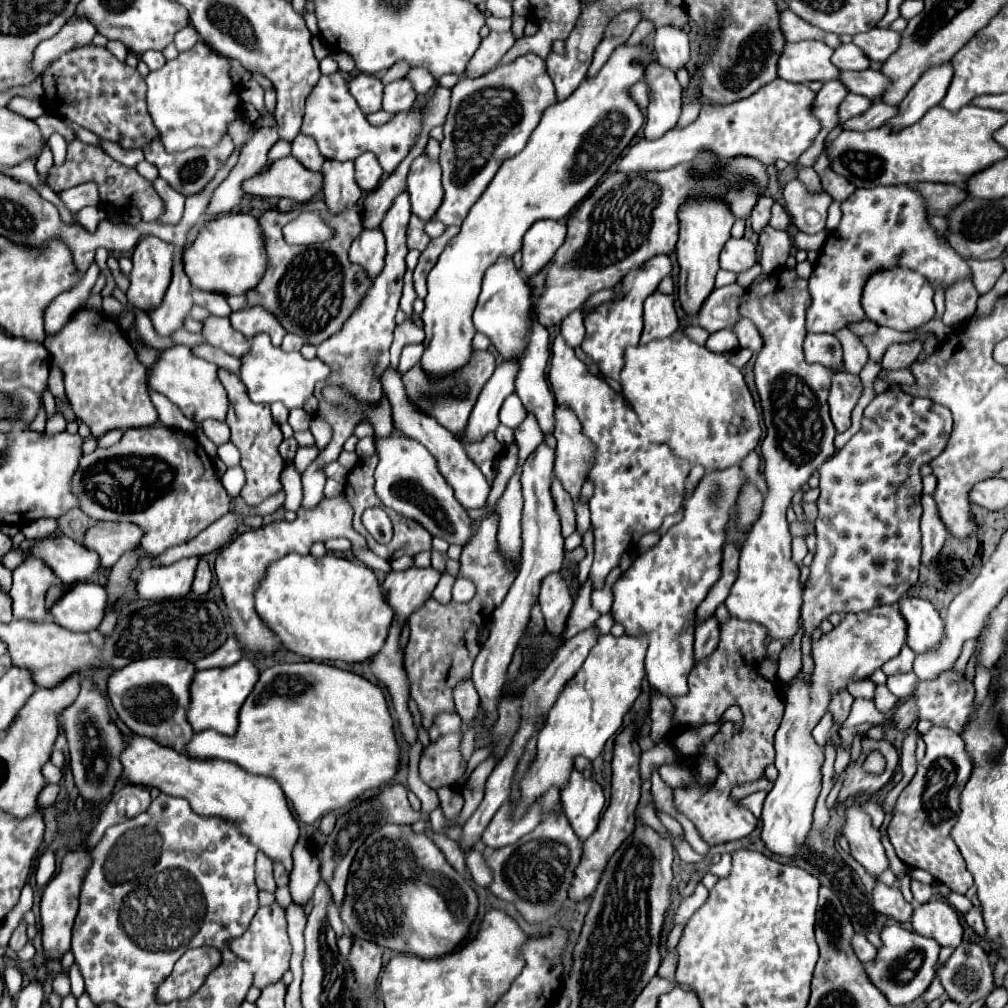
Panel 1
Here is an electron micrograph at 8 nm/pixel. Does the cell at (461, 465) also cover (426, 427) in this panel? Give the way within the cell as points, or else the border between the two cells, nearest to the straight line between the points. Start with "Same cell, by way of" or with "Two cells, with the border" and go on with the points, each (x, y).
Same cell, by way of (450, 443)

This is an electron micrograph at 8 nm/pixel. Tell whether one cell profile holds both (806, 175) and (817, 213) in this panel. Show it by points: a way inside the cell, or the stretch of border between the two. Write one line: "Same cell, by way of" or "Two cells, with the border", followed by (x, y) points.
Two cells, with the border (797, 179), (800, 180), (800, 182), (802, 182), (806, 186), (806, 189), (811, 194), (817, 194), (822, 191)

